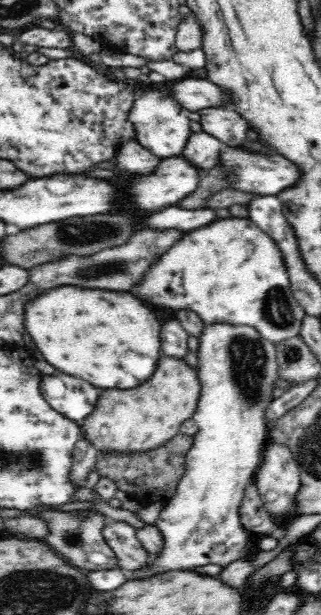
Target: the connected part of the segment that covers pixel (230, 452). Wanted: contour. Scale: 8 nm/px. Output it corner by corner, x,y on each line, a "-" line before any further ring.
226,321
218,323
211,323
204,325
202,331
199,333
198,347
197,347
197,374
200,378
200,399
196,408
196,413
193,415
193,420
197,423
199,433
194,435
192,447
186,454
186,465
184,475
178,481
178,487
174,497
167,501
164,509
159,513
159,518
155,521
155,525
160,528
162,536
164,536
164,551
162,557
158,557
158,561
152,565
154,569
150,569
148,573
142,573
140,577
148,577
157,573
164,573
170,570
191,570
200,565
219,565
224,567
231,561
243,558
251,554
248,542
250,540
250,533
247,532
240,524
238,509
240,509
240,502
242,501
245,489
248,484
254,481
255,473
261,464
261,455
267,445
269,437
269,429
266,423
263,422
264,414
266,413
268,404
273,400
270,396
272,393
274,381
277,379
277,359
274,343
260,335
252,326
234,324

